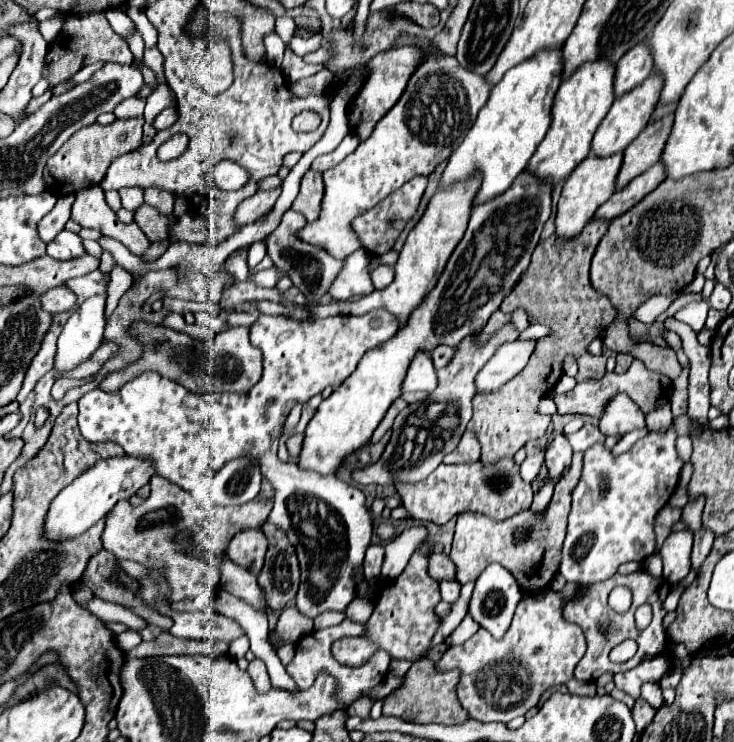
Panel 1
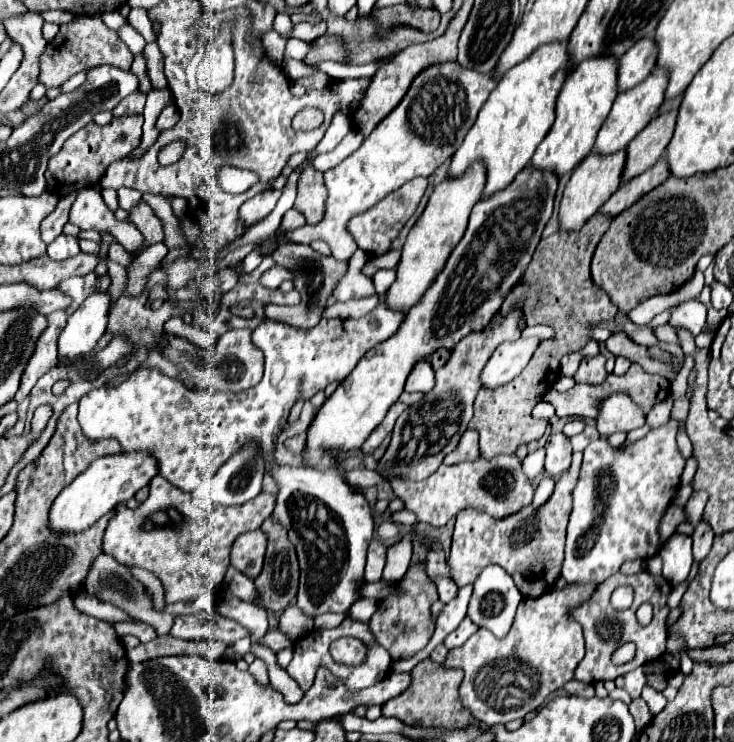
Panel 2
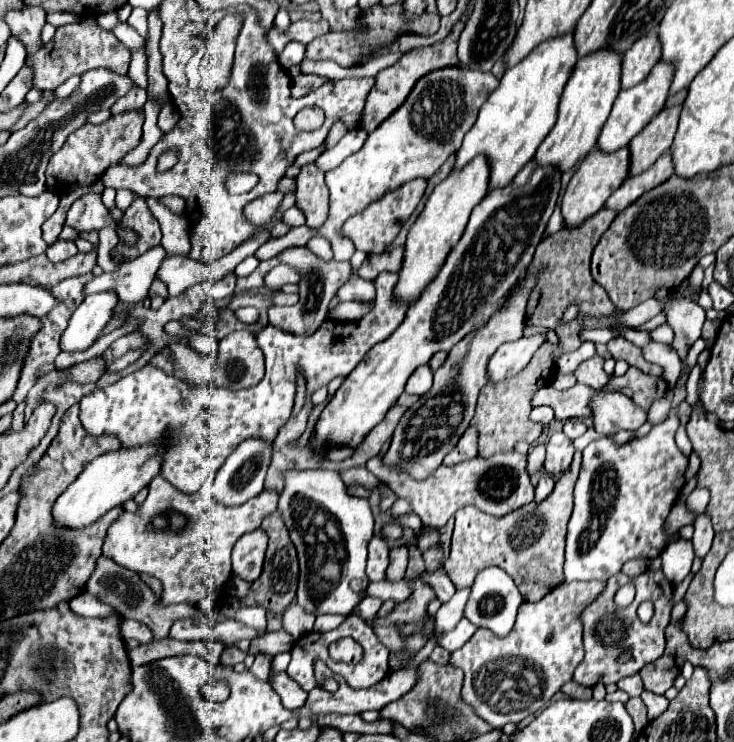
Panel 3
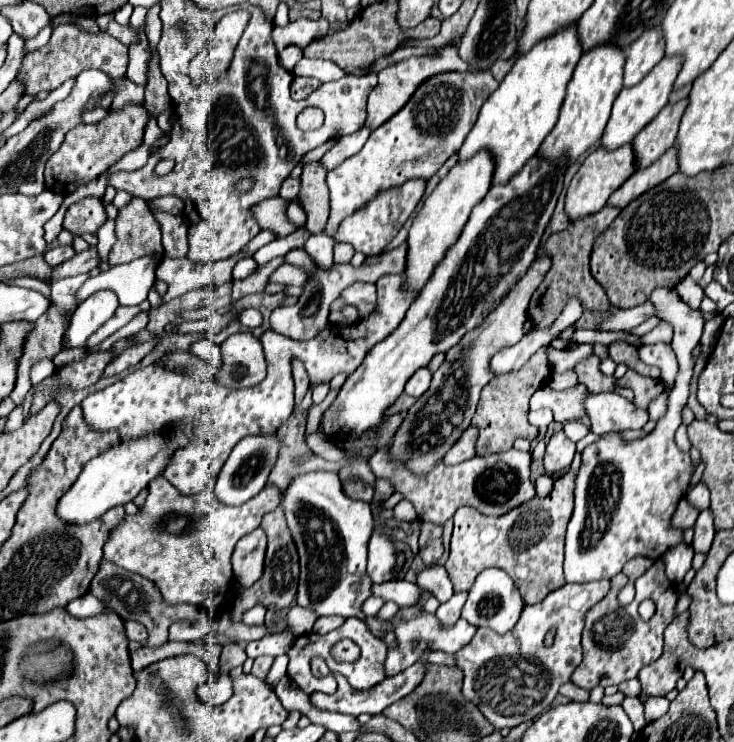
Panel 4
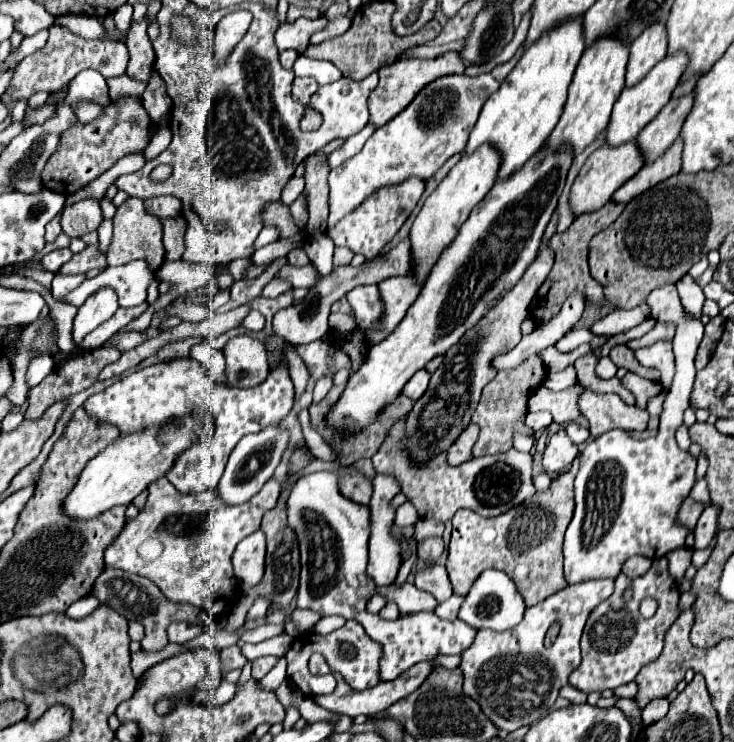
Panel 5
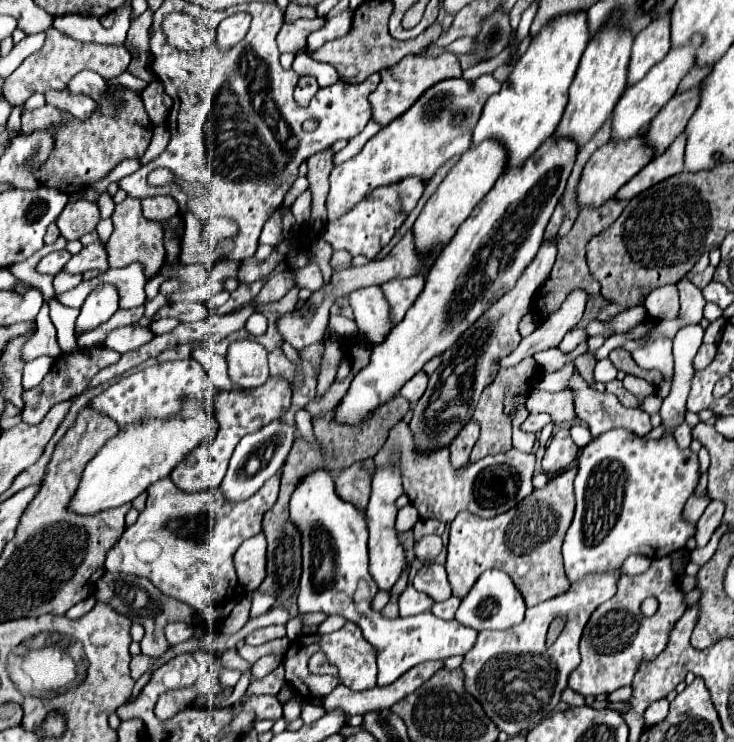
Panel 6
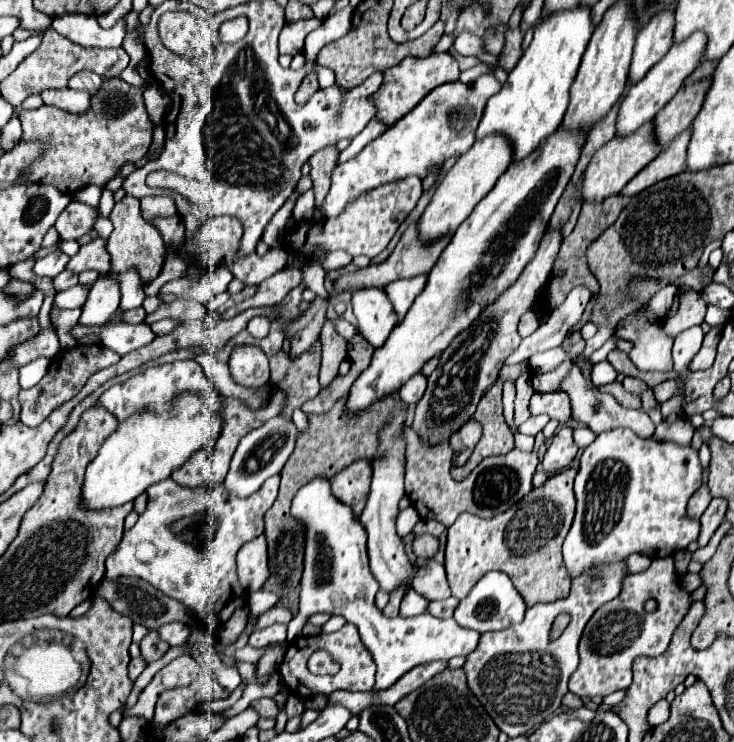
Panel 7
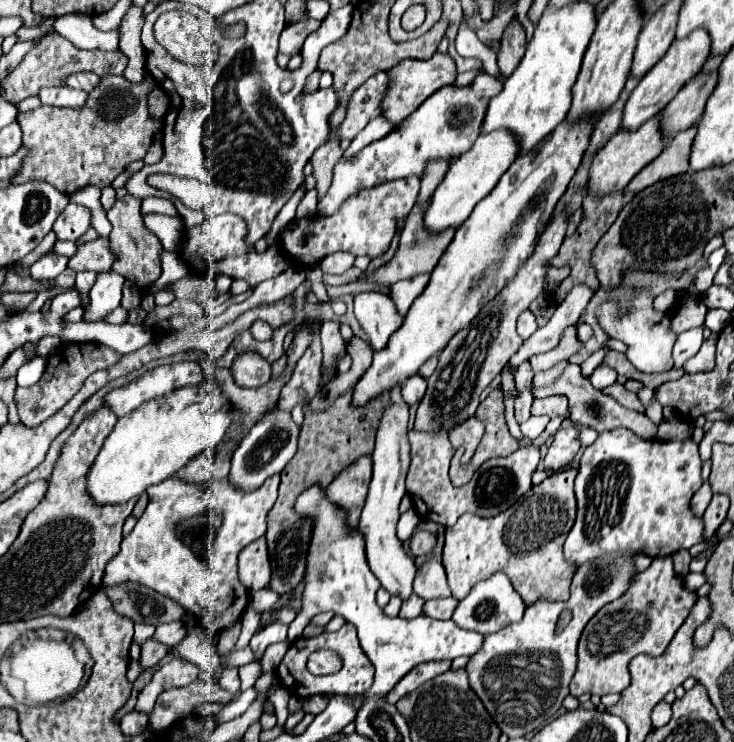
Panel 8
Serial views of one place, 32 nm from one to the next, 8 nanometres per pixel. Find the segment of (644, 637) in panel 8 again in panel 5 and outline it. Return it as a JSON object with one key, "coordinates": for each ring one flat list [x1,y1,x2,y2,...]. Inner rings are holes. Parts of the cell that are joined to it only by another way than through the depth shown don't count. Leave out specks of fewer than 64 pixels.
{"coordinates":[[668,558,654,560,650,570,638,578,628,578,620,574,616,578,614,596,598,604,586,622,580,644,582,664,570,674,570,686,590,694,590,692,604,692,606,688,614,690,622,684,632,682,638,670,642,668,640,664,650,664,660,656,664,648,664,636,668,628,674,624,674,620,680,616,678,602,680,602,680,590,678,584,670,578],[626,588,632,588,630,600,624,600],[648,596,658,600,658,612,646,620,640,616,638,606]]}

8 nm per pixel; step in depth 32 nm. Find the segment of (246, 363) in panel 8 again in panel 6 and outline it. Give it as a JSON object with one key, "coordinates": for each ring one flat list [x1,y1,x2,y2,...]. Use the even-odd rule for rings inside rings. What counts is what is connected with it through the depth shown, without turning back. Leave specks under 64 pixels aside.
{"coordinates":[[236,340,228,348,228,374,242,388,258,388,268,380,266,350,258,342]]}

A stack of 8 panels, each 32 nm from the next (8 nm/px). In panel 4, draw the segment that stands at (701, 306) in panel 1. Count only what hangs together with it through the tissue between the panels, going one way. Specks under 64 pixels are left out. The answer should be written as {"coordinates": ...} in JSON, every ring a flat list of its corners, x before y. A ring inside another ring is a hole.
{"coordinates":[[656,288,648,300,652,302,656,316,674,326,672,348,678,358,678,374,674,380,674,388,670,390,670,396,668,396,668,410,658,420,658,426,654,428,654,432,642,440,624,440,620,432,608,432,584,448,580,480,576,480,576,508,574,508,570,524,567,525,565,535,563,570,566,582,590,582,590,580,614,578,630,558,646,556,646,558,658,560,666,550,682,544,684,540,684,530,672,526,672,514,678,502,686,496,690,488,694,464,692,464,690,454,682,452,676,446,674,432,682,424,682,410,688,404,690,382,694,376,692,350,700,342,704,320,702,320,702,312,688,308,678,298,676,292,670,292,666,298,660,300,660,288]]}

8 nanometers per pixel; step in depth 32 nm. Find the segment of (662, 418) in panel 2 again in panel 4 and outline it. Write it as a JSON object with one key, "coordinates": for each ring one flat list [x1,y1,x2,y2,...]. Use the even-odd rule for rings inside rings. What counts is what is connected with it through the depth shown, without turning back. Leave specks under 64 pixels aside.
{"coordinates":[[660,396,660,398,654,398,652,402,650,402,650,406,648,406,648,414,650,414,650,418,652,420,660,420,662,416,664,416,664,412,666,412,666,400]]}

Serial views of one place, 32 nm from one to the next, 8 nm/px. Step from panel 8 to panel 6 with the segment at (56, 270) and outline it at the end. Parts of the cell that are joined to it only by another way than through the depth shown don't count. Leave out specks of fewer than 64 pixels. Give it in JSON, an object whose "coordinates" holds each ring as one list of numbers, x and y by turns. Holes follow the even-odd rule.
{"coordinates":[[66,250,50,252,48,256,44,256,44,258,42,258,42,260,36,264,36,272,56,276,58,272,62,272,62,268,66,266,66,262,68,262,70,258,72,258,72,256,70,256]]}

